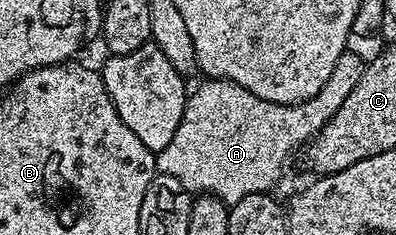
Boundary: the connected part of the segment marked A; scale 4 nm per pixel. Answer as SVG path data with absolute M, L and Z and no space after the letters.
M347 52L335 64L335 72L331 78L313 98L306 102L296 102L294 106L280 106L274 102L261 100L247 88L226 78L215 78L202 81L197 91L190 93L185 99L183 120L179 120L179 128L175 128L175 136L171 136L171 144L167 148L156 151L157 169L162 174L175 176L183 188L187 188L194 195L212 194L213 197L226 204L243 200L243 196L252 194L267 194L274 188L273 185L281 178L285 170L285 161L292 156L293 150L300 151L305 143L318 134L335 112L339 112L339 104L351 96L351 88L361 79L363 58L353 52Z

